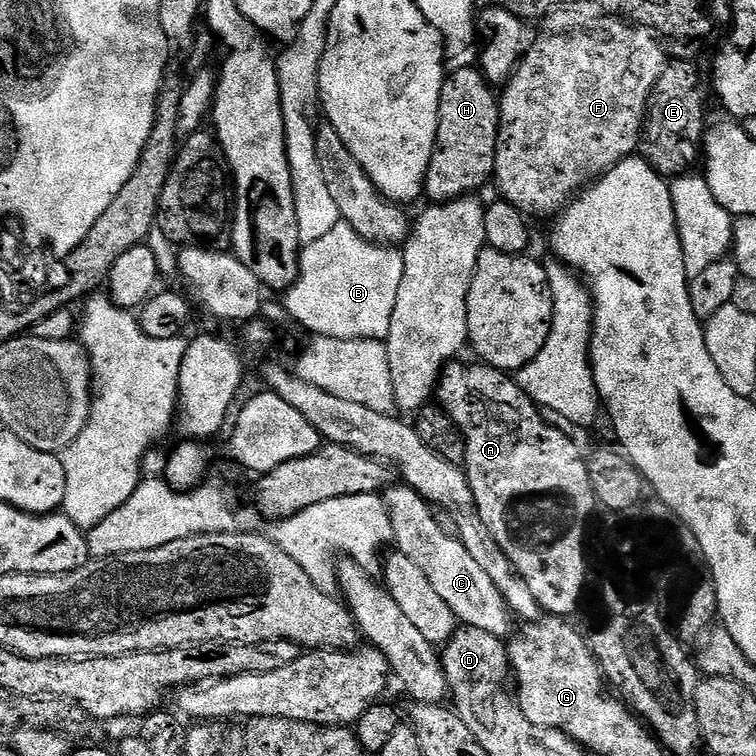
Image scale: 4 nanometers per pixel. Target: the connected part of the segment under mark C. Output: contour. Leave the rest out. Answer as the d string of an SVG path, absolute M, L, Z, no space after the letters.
M407 483L398 484L389 487L382 496L390 514L395 547L406 554L410 562L418 562L418 566L422 566L422 572L430 578L435 590L452 608L461 625L486 630L501 638L507 637L514 616L490 574L474 562L470 550L466 550L459 538L438 524L433 505L423 500Z

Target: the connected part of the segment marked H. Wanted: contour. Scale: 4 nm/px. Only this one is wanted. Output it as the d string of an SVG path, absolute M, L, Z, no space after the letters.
M479 67L460 68L457 72L447 73L442 86L440 99L440 121L436 135L436 149L430 162L430 170L426 174L424 196L432 204L447 204L449 200L458 200L462 196L479 193L484 183L491 181L496 175L496 147L500 137L500 101L493 85Z

